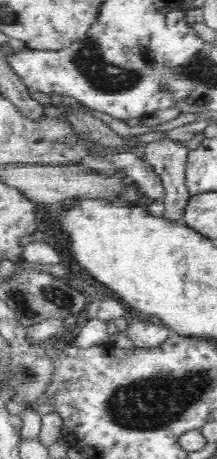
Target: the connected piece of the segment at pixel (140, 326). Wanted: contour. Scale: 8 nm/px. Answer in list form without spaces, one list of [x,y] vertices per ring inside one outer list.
[[[134,316],[128,321],[126,335],[136,347],[141,349],[157,349],[167,343],[172,331],[163,324],[155,324]]]

